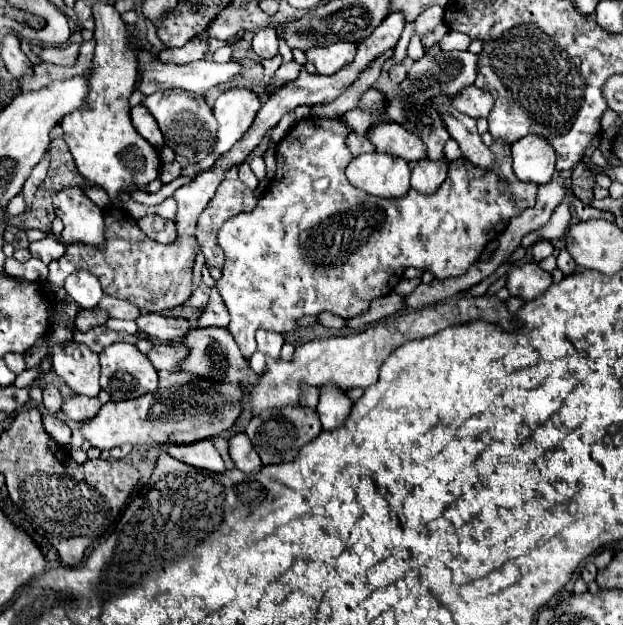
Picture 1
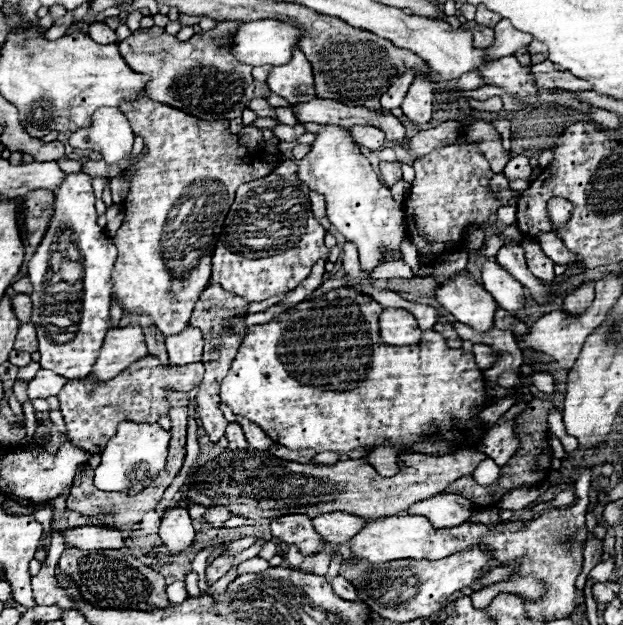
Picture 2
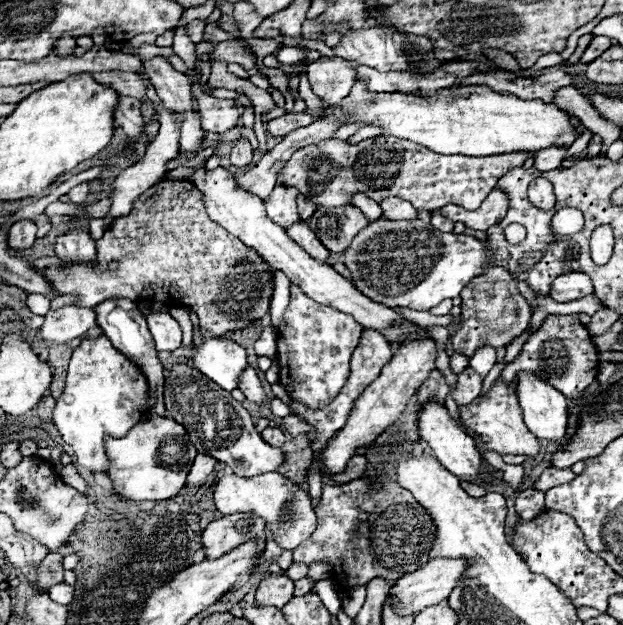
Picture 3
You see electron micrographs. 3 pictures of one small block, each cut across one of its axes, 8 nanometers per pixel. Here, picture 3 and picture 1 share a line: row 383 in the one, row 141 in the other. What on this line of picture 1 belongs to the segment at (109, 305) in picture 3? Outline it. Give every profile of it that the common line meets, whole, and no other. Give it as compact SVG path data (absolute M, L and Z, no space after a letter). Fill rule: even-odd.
M134 106L132 110L134 112L130 112L130 118L132 118L132 124L138 130L138 134L144 140L148 140L155 148L162 148L164 146L164 138L160 128L156 126L156 120L152 118L152 114L148 114L144 110L144 106ZM136 110L140 110L140 112L136 112Z

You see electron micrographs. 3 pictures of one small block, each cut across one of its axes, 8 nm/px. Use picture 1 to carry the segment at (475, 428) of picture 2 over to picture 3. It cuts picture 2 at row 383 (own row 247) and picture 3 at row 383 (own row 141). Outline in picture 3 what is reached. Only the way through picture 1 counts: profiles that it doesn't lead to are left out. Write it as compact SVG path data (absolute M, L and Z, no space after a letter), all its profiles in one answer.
M296 286L290 288L290 304L282 316L278 330L278 364L280 382L292 398L310 408L324 408L330 404L350 376L350 358L362 336L362 326L354 316L336 308L314 302Z

